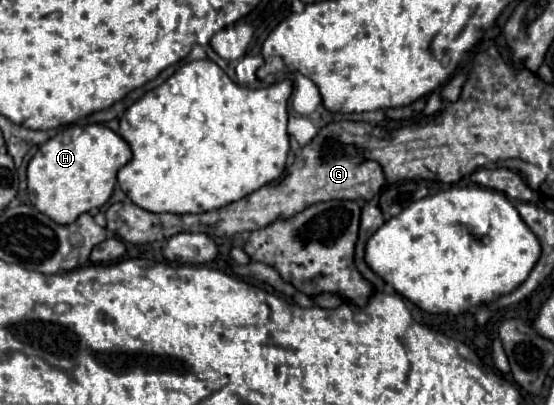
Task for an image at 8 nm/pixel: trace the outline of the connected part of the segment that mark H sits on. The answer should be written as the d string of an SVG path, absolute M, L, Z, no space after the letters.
M104 125L68 127L48 139L28 163L28 199L32 205L60 225L76 221L78 215L102 207L116 185L116 173L132 159L128 143Z

